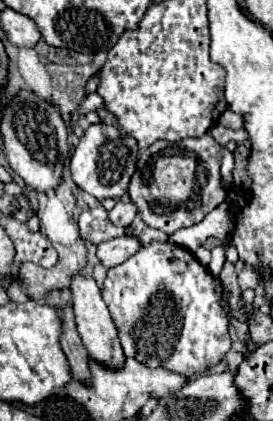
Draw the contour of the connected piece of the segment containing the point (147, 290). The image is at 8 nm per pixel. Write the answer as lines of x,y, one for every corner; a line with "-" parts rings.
169,241
141,245
125,263
107,271
103,301
111,311
127,357
147,367
163,367
183,377
193,377
217,365
231,349
229,315
221,303
223,299
229,301
229,291
191,251
185,249
185,261
177,259
175,251
177,245

